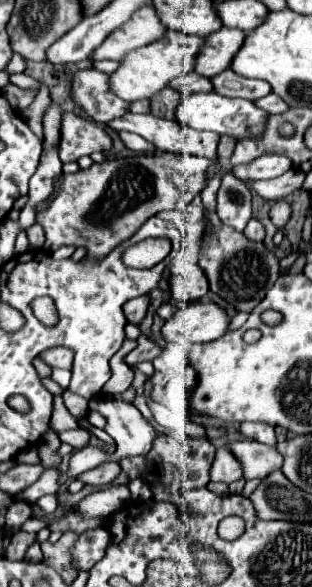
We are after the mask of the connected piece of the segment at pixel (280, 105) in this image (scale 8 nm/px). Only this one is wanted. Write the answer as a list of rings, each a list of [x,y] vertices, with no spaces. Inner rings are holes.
[[[268,94],[262,100],[258,100],[256,106],[260,106],[262,110],[266,110],[268,114],[282,114],[282,112],[286,112],[286,108],[290,108],[282,98],[278,98],[274,94]]]

